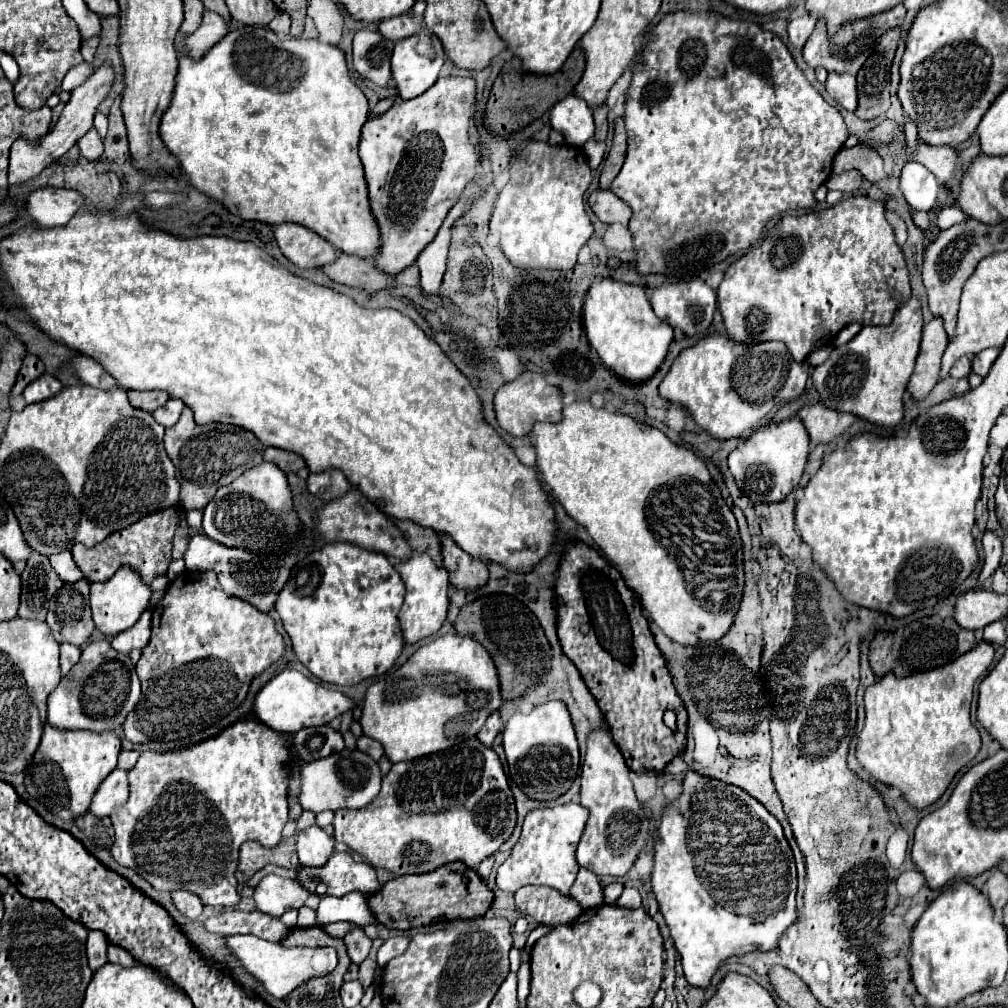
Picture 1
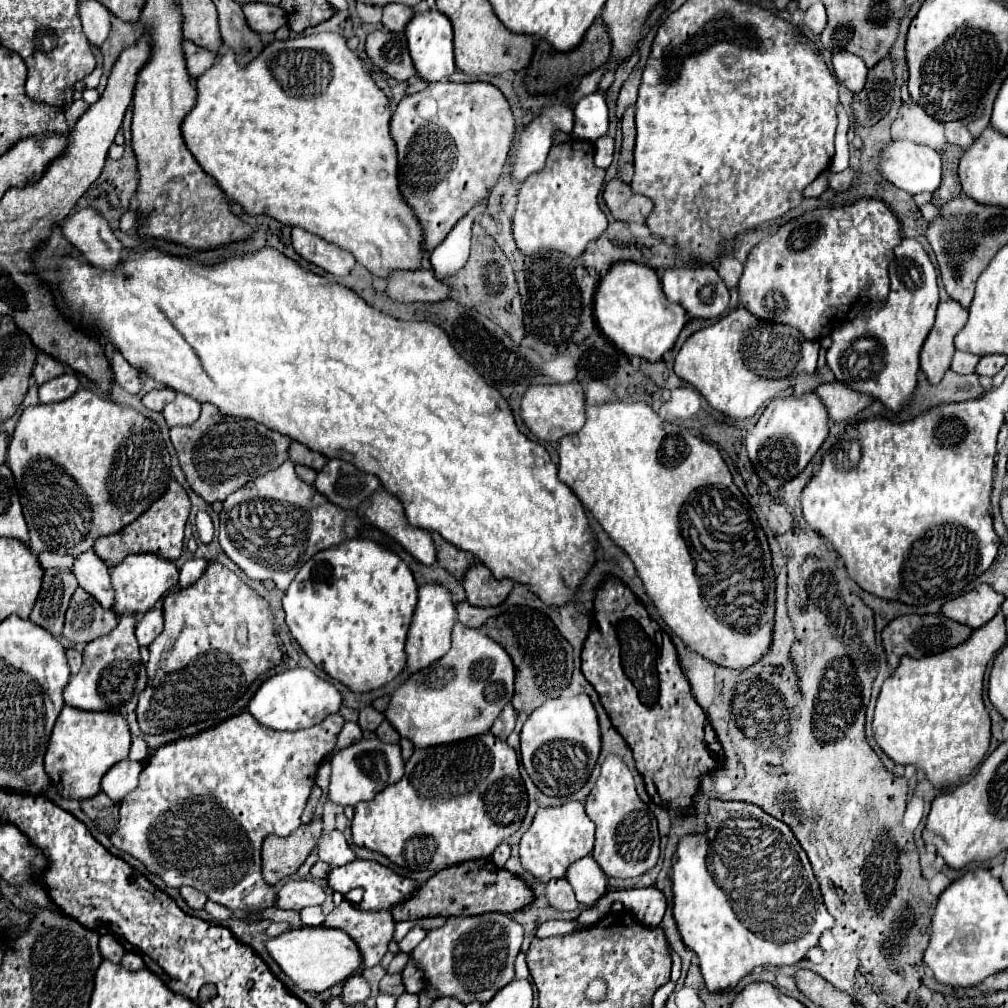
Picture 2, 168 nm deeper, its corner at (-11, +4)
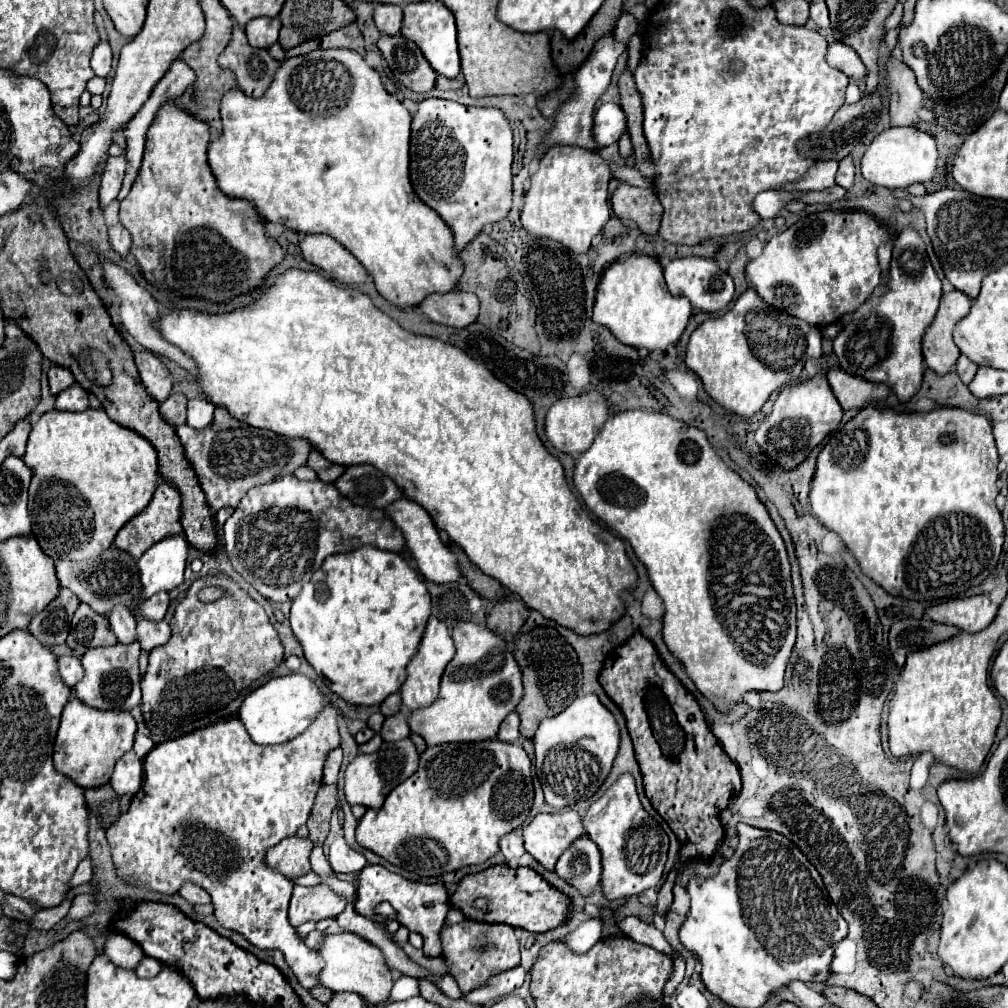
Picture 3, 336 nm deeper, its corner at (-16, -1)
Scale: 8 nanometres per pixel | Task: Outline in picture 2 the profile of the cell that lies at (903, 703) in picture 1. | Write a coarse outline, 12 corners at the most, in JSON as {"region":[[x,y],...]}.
{"region":[[1005,617],[967,643],[903,657],[873,735],[933,787],[963,781],[991,745],[981,697]]}

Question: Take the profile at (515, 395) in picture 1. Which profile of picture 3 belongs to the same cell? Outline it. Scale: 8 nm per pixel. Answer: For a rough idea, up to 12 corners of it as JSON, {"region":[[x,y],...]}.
{"region":[[602,392],[564,398],[546,436],[564,454],[590,448],[610,416]]}

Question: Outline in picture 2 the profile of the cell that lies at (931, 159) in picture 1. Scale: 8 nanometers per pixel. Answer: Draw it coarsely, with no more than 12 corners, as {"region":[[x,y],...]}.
{"region":[[905,105],[891,127],[909,139],[943,153],[945,129],[919,105]]}

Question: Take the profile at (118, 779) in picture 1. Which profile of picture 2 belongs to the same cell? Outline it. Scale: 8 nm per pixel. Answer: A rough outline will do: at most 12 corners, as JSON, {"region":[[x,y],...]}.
{"region":[[131,759],[115,763],[101,791],[121,801],[137,787],[143,765]]}

